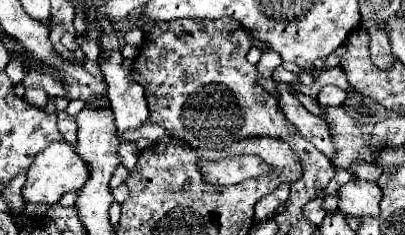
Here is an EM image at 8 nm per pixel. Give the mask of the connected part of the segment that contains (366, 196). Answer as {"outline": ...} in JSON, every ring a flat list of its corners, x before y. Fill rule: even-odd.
{"outline":[[355,178,339,188,339,210,351,216,377,216,381,188,375,182]]}

